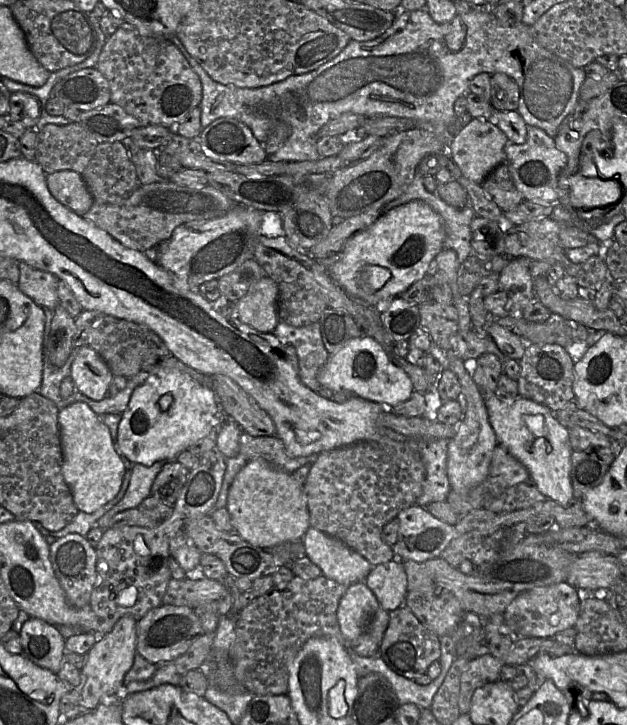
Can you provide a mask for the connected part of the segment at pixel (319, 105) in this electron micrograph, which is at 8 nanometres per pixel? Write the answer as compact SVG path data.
M474 7L472 11L457 14L444 24L435 22L426 9L396 11L393 24L381 36L369 41L351 40L335 58L318 69L257 88L241 88L214 81L178 38L172 36L172 40L201 81L202 98L199 108L202 129L218 118L234 118L249 127L255 138L264 144L272 127L283 122L290 127L290 135L280 149L268 156L267 160L275 162L314 161L321 158L316 149L320 128L347 112L365 117L393 116L412 119L416 127L434 134L446 146L447 151L454 136L451 132L456 119L454 103L459 97L470 93L469 83L480 73L504 73L512 78L520 92L517 112L528 126L541 128L555 138L563 120L577 106L581 86L587 77L583 68L572 66L540 46L533 35L532 26L523 22L515 25L503 24L489 7Z

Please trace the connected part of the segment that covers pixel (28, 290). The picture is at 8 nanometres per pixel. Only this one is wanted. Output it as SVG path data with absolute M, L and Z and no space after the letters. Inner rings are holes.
M19 262L19 281L17 287L37 305L54 310L59 305L59 279L52 273Z

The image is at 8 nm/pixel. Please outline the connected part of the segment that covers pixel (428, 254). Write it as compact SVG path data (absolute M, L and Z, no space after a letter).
M413 200L386 211L371 226L354 234L327 272L347 294L376 308L428 275L431 262L444 248L444 240L439 214L423 201Z

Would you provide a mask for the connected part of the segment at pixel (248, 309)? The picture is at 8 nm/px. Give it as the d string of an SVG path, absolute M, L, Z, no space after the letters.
M265 276L236 302L239 320L262 333L273 333L280 323L277 314L279 282Z

